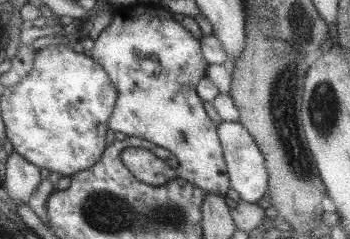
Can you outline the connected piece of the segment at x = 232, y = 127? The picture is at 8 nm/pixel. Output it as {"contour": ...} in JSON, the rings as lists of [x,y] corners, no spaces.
{"contour":[[[224,120],[218,125],[218,136],[230,175],[230,188],[237,191],[240,200],[251,204],[257,203],[269,190],[269,176],[268,169],[265,167],[265,158],[258,149],[254,137],[241,125],[240,121]]]}

